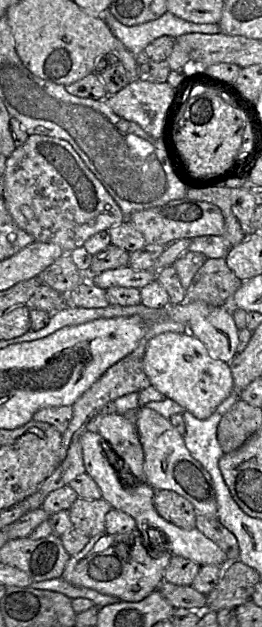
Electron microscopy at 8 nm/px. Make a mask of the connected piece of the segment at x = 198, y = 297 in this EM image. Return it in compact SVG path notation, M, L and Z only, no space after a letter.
M225 257L207 259L186 290L186 301L203 302L211 307L229 307L241 281L228 267Z

